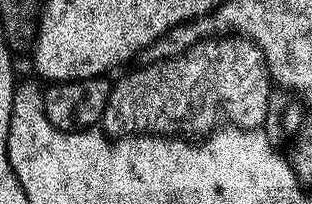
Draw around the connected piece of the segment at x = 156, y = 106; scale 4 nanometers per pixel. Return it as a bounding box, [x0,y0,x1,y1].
[101,38,273,139]

